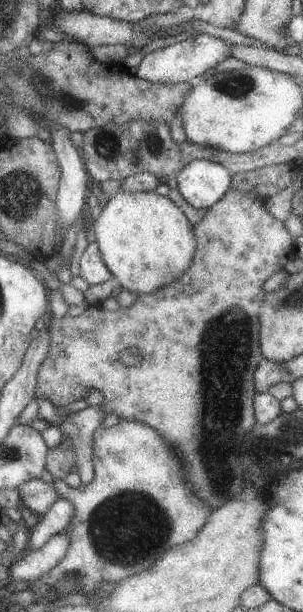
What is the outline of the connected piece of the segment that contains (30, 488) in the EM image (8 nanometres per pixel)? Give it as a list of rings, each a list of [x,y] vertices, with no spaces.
[[[40,477],[21,483],[17,491],[21,493],[21,507],[29,509],[38,517],[45,515],[59,497],[53,484],[45,483]]]

